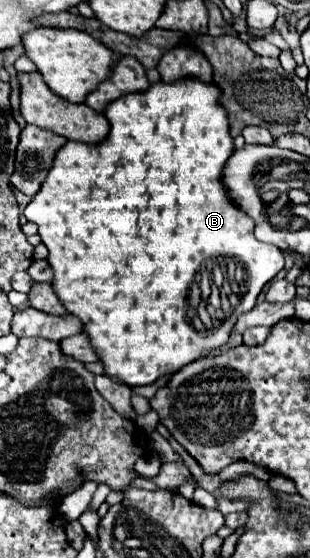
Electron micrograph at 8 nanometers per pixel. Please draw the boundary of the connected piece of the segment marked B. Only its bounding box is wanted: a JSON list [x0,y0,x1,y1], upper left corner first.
[23,79,285,385]

